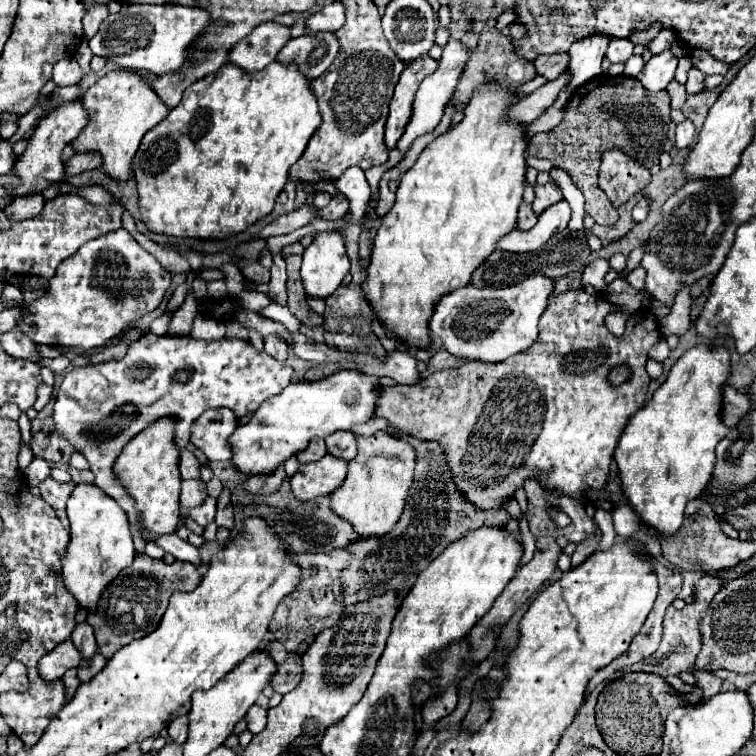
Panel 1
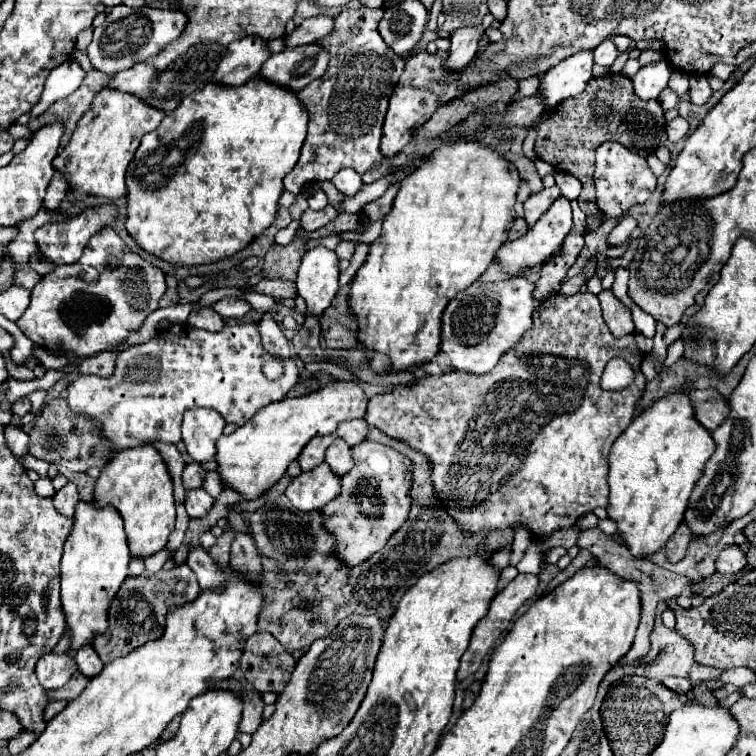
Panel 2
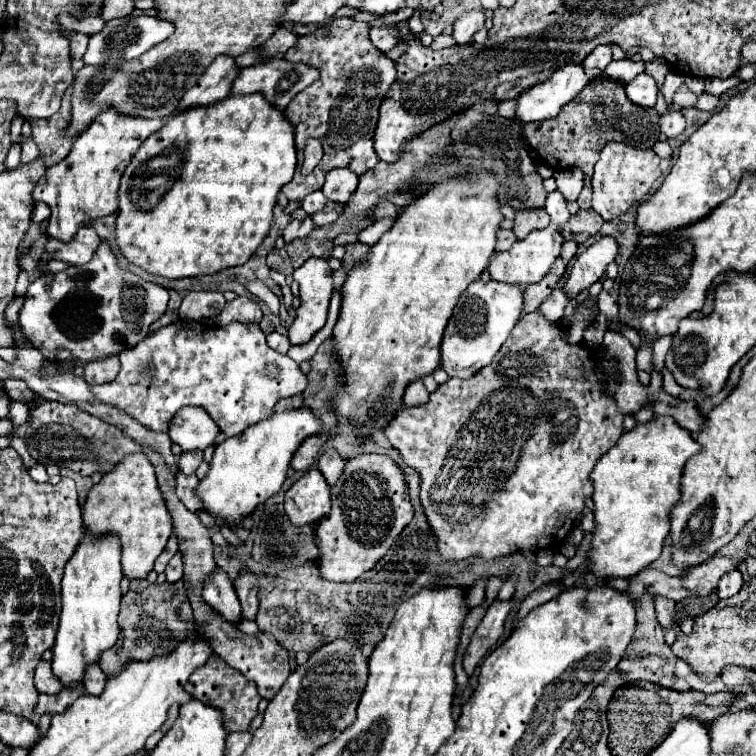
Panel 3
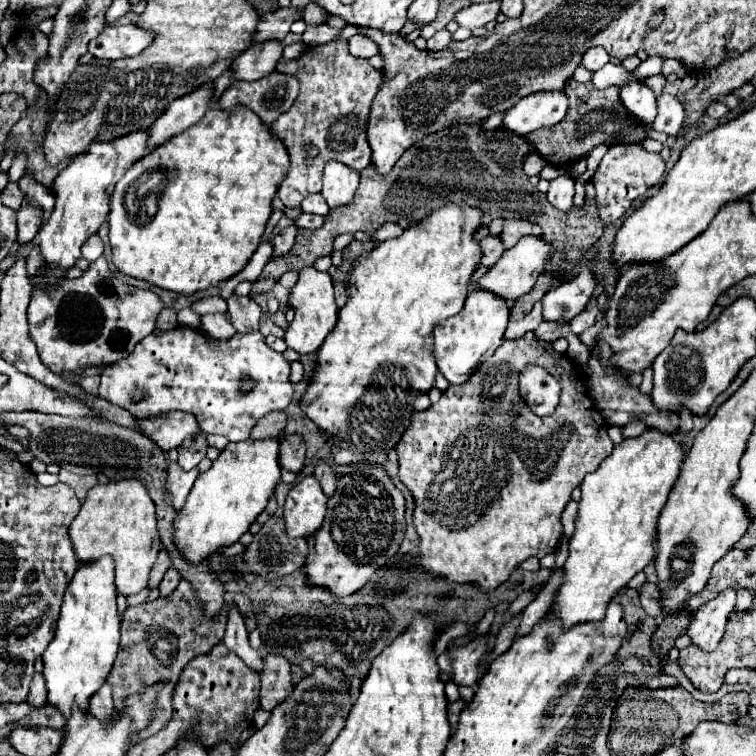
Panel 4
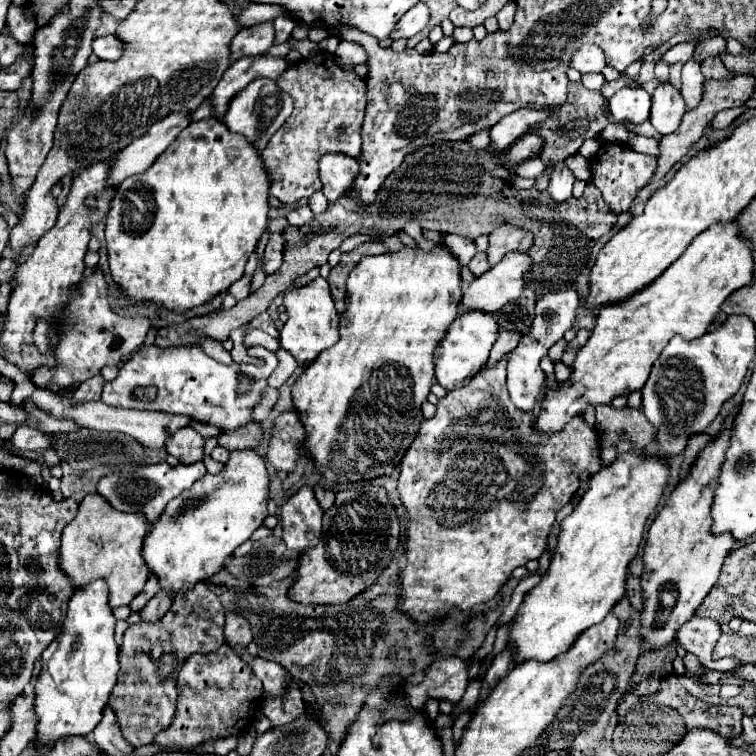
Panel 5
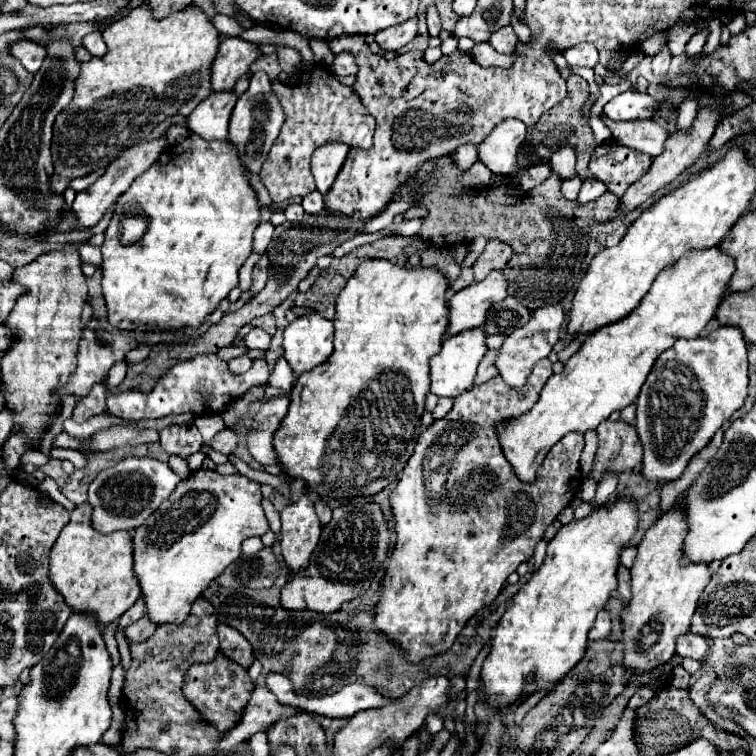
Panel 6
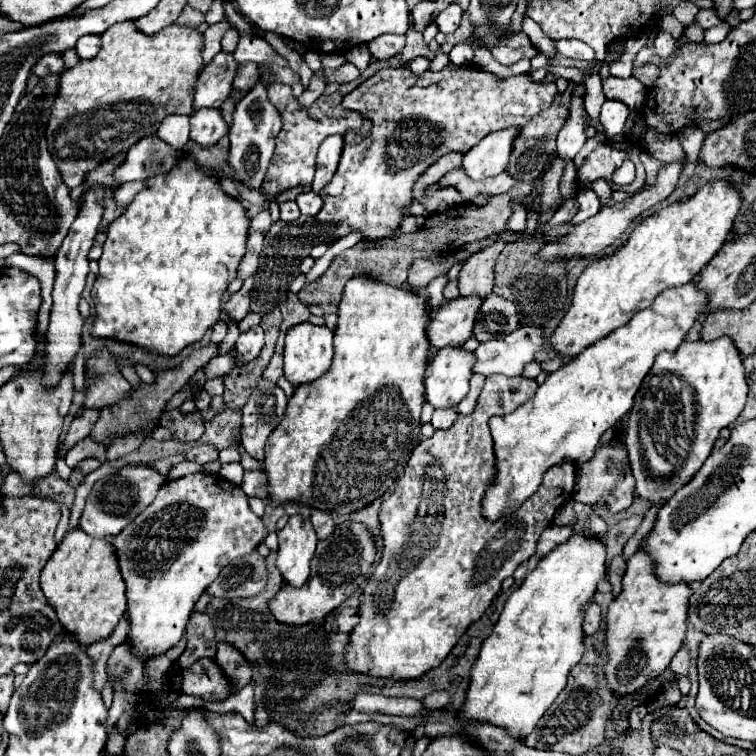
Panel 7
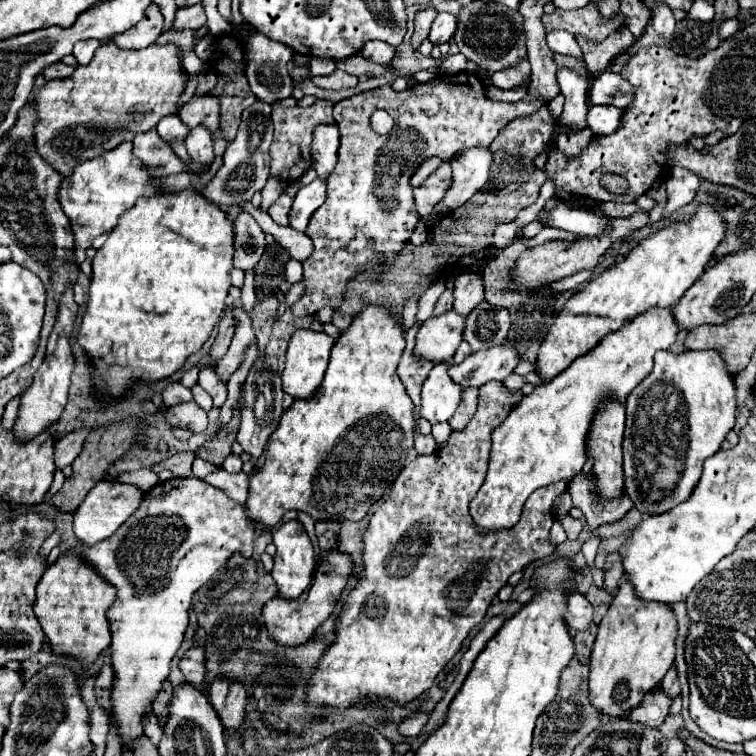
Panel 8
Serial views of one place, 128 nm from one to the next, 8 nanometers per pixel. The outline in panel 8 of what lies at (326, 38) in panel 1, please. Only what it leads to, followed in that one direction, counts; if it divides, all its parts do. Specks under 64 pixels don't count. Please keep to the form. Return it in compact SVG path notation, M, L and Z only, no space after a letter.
M256 100L252 106L248 106L242 112L242 122L238 128L236 138L230 142L230 146L224 152L224 164L212 178L212 182L202 190L202 194L218 204L218 206L230 206L230 204L242 204L244 200L250 200L254 192L262 190L268 180L268 148L272 144L272 108L270 104L264 104L262 100Z

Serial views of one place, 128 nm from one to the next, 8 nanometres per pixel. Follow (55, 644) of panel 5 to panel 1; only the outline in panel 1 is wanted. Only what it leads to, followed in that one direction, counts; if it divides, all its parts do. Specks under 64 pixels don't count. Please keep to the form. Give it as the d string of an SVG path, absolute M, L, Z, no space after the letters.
M76 484L72 496L68 498L68 520L70 520L70 544L64 554L64 564L62 564L62 576L68 586L68 590L74 594L78 604L86 610L94 610L96 602L102 594L102 590L120 574L120 570L128 568L136 556L134 544L132 544L132 534L130 534L130 522L126 512L112 500L102 488L96 488L96 484Z

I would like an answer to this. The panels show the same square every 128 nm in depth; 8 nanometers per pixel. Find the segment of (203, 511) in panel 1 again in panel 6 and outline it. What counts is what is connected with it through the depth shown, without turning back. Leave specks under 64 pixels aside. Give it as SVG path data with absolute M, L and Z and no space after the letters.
M126 458L126 460L118 462L116 466L102 470L94 478L94 482L90 484L90 490L88 490L88 502L94 508L92 522L94 522L96 530L104 532L104 534L112 534L116 530L134 530L134 528L138 528L176 490L176 484L180 484L180 480L184 480L184 478L178 472L174 472L166 462L152 460L152 458Z

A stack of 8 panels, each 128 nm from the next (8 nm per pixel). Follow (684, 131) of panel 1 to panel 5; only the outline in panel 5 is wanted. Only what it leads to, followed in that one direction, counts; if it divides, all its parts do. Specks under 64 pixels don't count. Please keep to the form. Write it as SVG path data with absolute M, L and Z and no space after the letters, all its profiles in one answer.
M666 82L654 90L650 122L662 136L672 134L680 126L684 112L686 112L684 98L680 90L676 90L672 84Z

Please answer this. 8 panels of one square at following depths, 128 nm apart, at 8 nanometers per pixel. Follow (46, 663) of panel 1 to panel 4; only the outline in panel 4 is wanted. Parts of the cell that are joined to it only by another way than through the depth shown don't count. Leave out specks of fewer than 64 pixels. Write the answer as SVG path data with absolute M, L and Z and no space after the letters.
M36 672L34 680L30 684L30 696L28 696L26 702L32 704L32 706L42 706L42 704L46 704L46 698L48 698L48 690L46 690L46 684L44 684L44 674Z

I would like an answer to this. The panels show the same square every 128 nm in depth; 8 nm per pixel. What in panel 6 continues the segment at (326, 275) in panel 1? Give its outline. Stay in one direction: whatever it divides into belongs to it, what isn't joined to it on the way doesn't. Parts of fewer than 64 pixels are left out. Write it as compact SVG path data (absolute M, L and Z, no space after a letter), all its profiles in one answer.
M306 312L284 328L284 358L292 366L294 374L312 370L328 360L332 354L334 324L318 316L318 312Z

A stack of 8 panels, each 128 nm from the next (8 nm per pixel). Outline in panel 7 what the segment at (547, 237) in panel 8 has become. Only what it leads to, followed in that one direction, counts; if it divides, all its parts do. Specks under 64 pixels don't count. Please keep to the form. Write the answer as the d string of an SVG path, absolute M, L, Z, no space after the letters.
M581 188L576 195L579 209L570 221L572 224L580 224L594 216L601 208L601 203L593 190Z

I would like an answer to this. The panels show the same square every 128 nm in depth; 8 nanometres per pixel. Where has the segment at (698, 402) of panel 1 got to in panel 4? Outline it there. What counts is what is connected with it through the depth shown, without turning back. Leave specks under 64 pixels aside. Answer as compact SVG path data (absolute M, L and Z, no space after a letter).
M646 428L638 438L624 438L620 444L616 444L604 464L600 464L596 472L590 472L582 480L580 512L576 518L576 532L568 544L570 556L564 564L564 582L556 592L554 604L550 608L550 612L556 612L556 618L560 618L566 628L578 622L602 620L608 602L616 596L616 592L626 586L636 572L644 570L654 560L658 514L678 478L684 456L686 452L682 444L676 442L672 436Z

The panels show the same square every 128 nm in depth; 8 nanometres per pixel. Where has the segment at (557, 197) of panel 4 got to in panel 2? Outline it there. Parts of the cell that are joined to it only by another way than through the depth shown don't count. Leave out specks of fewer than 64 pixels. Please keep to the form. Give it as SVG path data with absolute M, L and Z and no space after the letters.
M560 196L550 206L550 210L542 214L542 218L536 222L536 226L532 226L522 238L512 240L512 242L506 242L498 250L496 258L502 262L502 266L504 266L506 272L518 274L524 268L530 268L530 266L536 266L536 264L542 264L544 260L548 260L548 256L554 254L556 248L560 248L560 244L564 242L564 238L570 232L570 228L572 228L572 208L570 208L570 202L564 196Z

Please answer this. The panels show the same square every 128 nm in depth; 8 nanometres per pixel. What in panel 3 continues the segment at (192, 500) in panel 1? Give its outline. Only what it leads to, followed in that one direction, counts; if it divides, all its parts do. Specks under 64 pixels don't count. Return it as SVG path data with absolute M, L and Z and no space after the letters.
M184 452L178 460L178 468L180 468L180 472L190 476L196 472L200 462L202 462L202 452Z

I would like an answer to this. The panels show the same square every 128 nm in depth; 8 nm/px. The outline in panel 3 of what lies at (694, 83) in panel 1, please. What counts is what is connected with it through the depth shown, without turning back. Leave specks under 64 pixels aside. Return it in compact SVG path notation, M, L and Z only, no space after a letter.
M702 92L702 94L698 96L696 108L698 108L698 110L708 110L708 112L712 112L712 110L716 108L716 104L718 104L718 98L716 98L716 96L712 96L712 94L708 94L708 92Z

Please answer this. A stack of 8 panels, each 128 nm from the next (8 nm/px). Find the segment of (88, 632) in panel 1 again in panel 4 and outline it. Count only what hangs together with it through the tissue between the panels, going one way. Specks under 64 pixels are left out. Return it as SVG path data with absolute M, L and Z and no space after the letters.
M104 684L100 688L100 692L96 692L96 696L92 696L90 700L90 712L100 718L100 720L110 720L114 714L114 702L112 702L112 688L108 684Z

